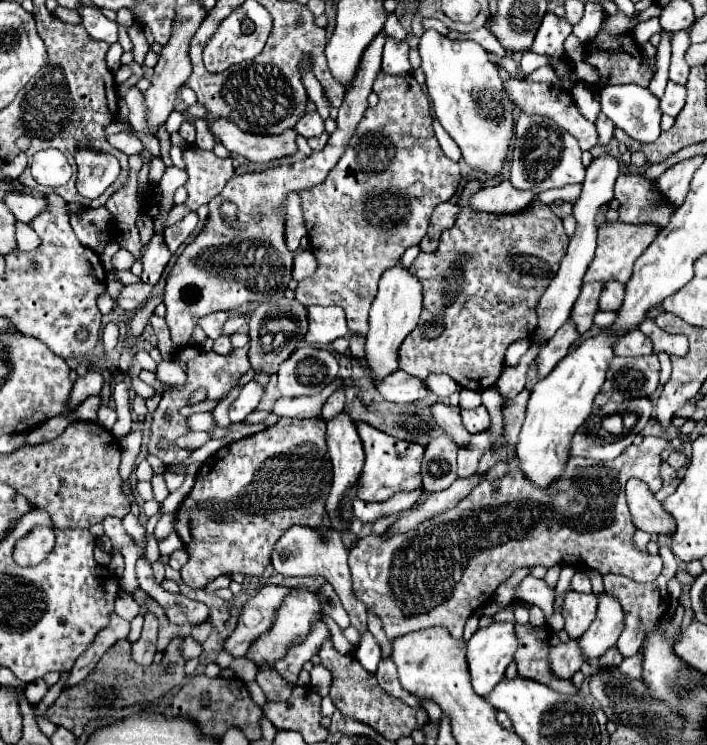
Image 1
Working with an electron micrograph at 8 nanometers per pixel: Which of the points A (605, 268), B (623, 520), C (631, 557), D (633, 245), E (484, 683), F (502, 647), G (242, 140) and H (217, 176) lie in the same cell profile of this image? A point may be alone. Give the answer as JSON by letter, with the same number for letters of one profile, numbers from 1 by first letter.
{"A":1,"B":2,"C":2,"D":1,"E":3,"F":3,"G":4,"H":5}

